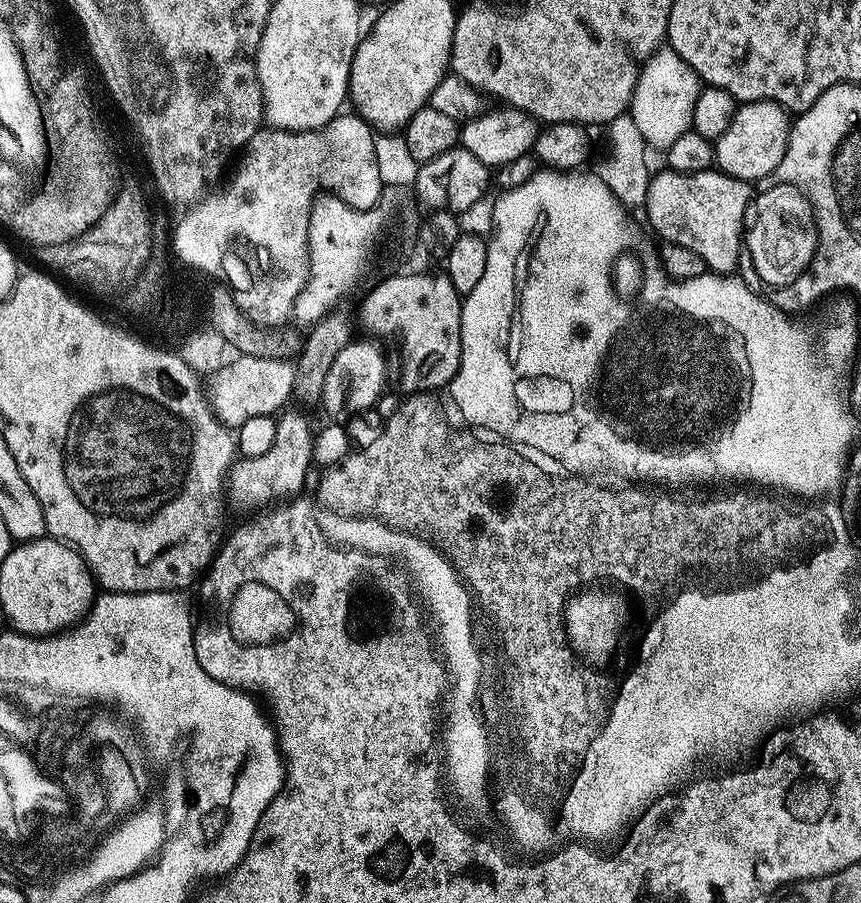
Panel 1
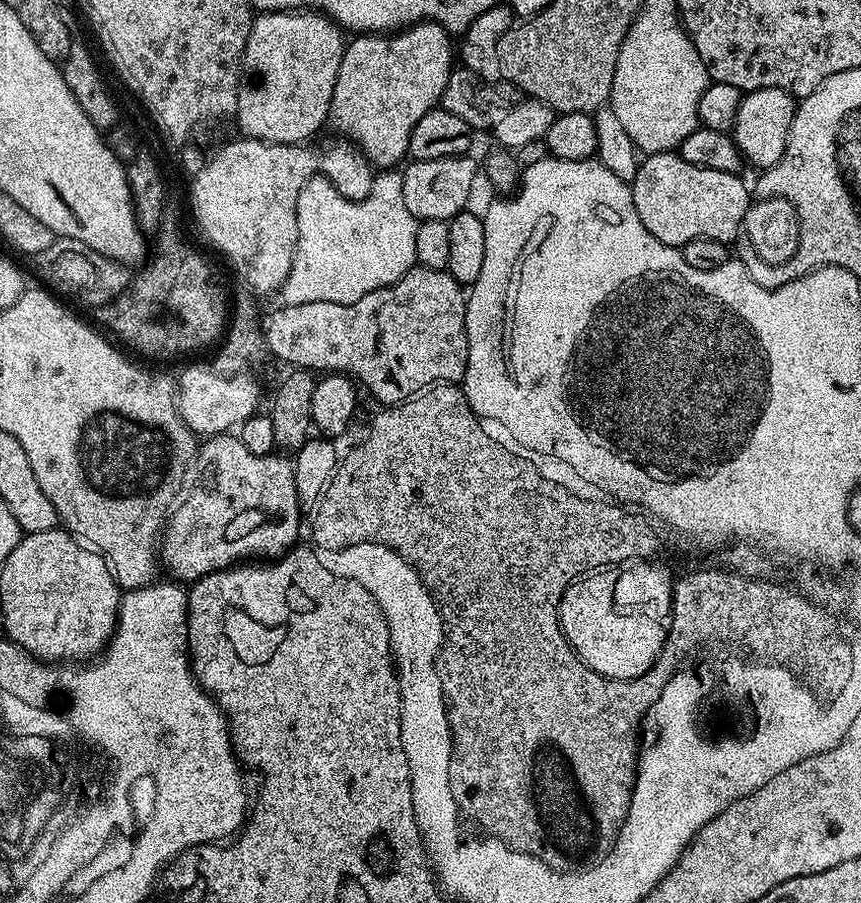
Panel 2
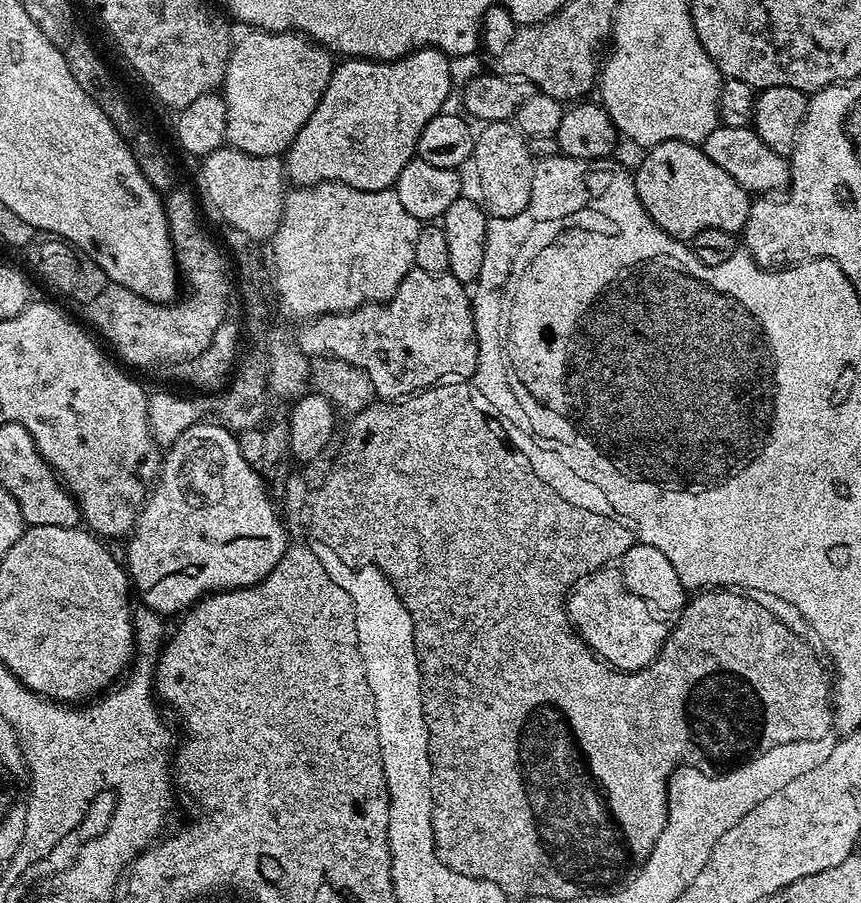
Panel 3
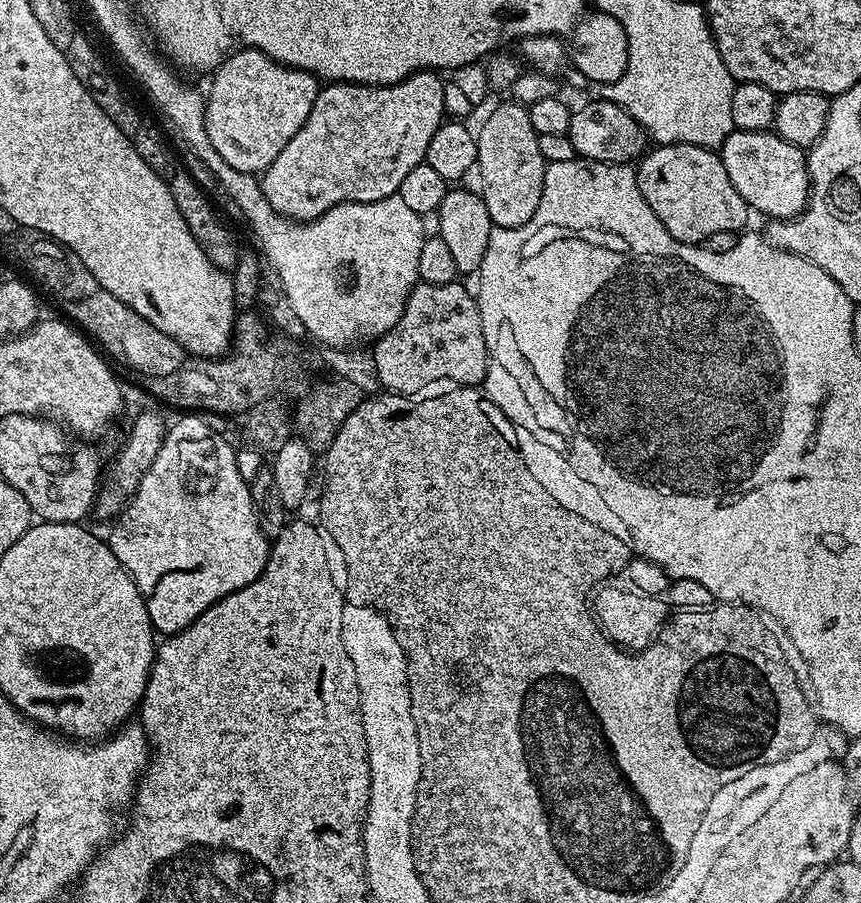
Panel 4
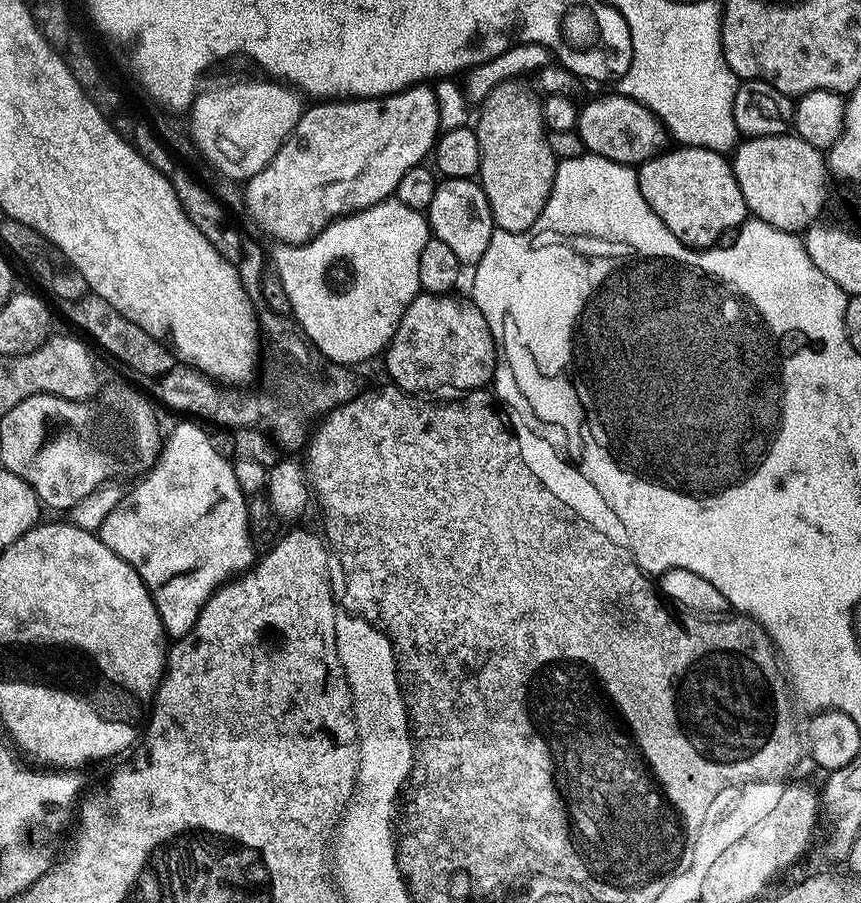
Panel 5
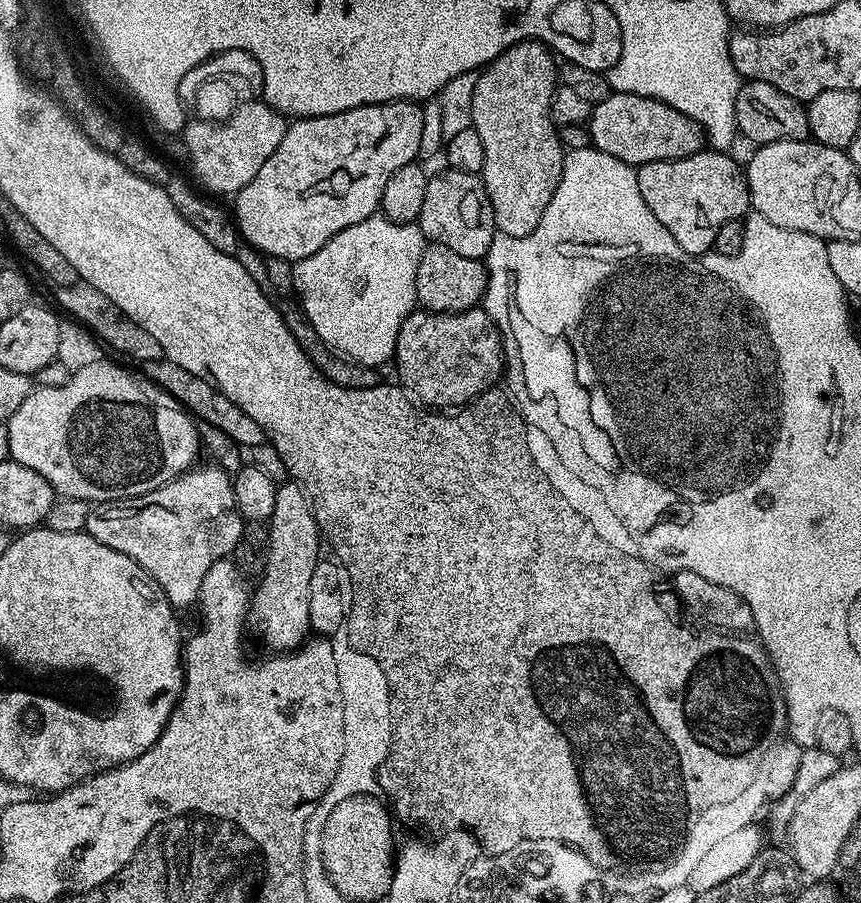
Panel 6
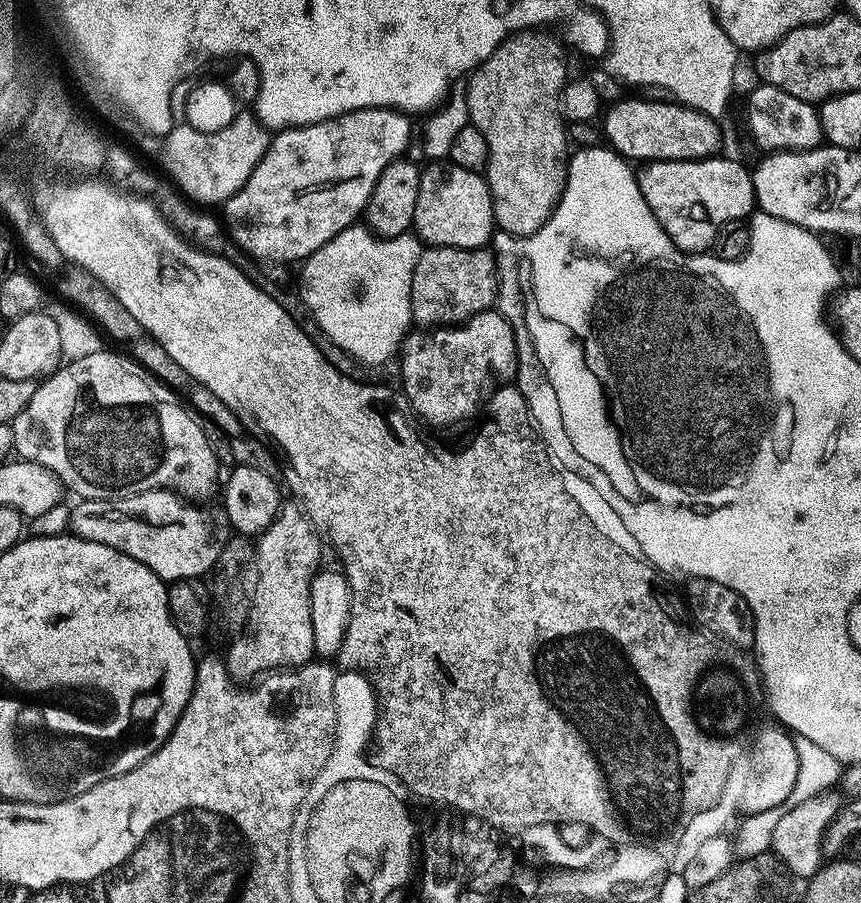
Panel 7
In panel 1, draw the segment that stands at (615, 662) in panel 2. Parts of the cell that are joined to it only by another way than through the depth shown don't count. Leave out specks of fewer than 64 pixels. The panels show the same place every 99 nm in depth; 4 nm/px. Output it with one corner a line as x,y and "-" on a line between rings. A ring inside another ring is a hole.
594,584
584,589
575,591
569,597
564,608
564,626
568,638
568,644
572,651
577,654
586,664
596,668
607,667
606,664
613,658
620,646
624,626
628,622
628,608
623,598
612,588
600,588
601,585

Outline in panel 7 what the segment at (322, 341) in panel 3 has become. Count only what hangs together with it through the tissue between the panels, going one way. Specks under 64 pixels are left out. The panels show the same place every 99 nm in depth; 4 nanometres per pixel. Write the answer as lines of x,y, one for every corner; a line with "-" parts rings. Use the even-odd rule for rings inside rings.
489,310
486,312
480,312
476,316
470,317
470,319
464,321
459,326
441,326
435,330
412,330
405,336
402,345
402,351
399,353
398,361
400,360
400,376
404,379
404,392
411,411
415,413
421,421
427,420
435,421
447,421
447,420
459,420
462,416
466,416
472,412
473,408
476,408
477,401
481,396
484,396
484,392
488,392
488,388
492,388
492,384
498,379
505,377
510,380
516,375
516,369
518,367
518,361
516,359
516,335
512,329
512,323
506,319
505,316
501,316
499,311

